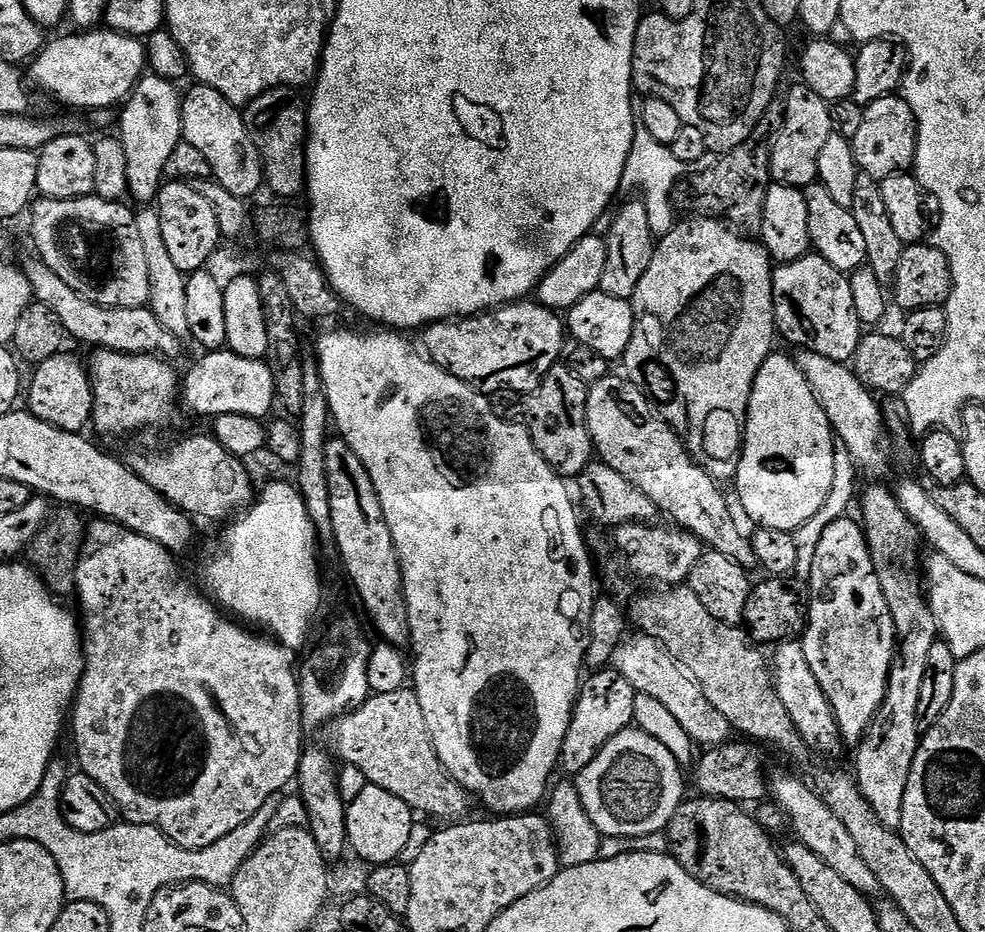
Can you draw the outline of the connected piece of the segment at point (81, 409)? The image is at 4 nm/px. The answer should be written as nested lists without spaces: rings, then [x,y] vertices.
[[[71,350],[54,354],[54,358],[46,358],[35,365],[32,381],[26,384],[27,411],[33,412],[44,422],[58,426],[67,432],[85,431],[84,427],[92,424],[94,410],[94,394],[92,393],[92,378],[88,375],[87,363],[79,360]]]

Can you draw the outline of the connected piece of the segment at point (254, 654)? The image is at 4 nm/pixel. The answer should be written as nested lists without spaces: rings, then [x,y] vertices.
[[[96,518],[93,521],[93,524],[91,521],[87,525],[84,533],[83,551],[75,572],[74,596],[75,599],[80,599],[78,616],[82,621],[84,673],[80,679],[80,689],[76,691],[76,699],[70,709],[70,732],[76,735],[79,771],[94,778],[94,782],[98,782],[114,798],[127,823],[159,828],[164,835],[183,848],[214,846],[214,842],[226,838],[226,834],[231,834],[248,819],[254,818],[254,814],[262,810],[266,798],[280,796],[285,791],[283,788],[291,780],[293,783],[297,779],[300,754],[306,747],[306,729],[300,705],[298,668],[297,665],[292,665],[293,649],[275,638],[269,638],[237,622],[231,615],[221,611],[203,591],[200,593],[194,585],[187,584],[180,577],[180,568],[176,565],[177,557],[167,552],[158,542],[112,520]]]

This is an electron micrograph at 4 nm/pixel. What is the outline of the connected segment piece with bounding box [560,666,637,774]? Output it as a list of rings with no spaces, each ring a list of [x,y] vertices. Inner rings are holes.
[[[605,666],[593,671],[581,683],[580,693],[576,695],[576,705],[572,710],[570,724],[560,750],[560,764],[568,774],[579,774],[598,758],[602,746],[614,738],[614,734],[622,734],[622,730],[633,727],[634,702],[637,692],[615,667]]]

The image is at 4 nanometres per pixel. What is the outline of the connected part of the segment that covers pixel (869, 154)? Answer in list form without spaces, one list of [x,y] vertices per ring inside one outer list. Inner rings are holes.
[[[893,94],[878,98],[864,108],[862,126],[851,139],[856,166],[861,173],[875,180],[885,180],[899,172],[908,172],[916,163],[918,130],[914,110],[903,95]]]

